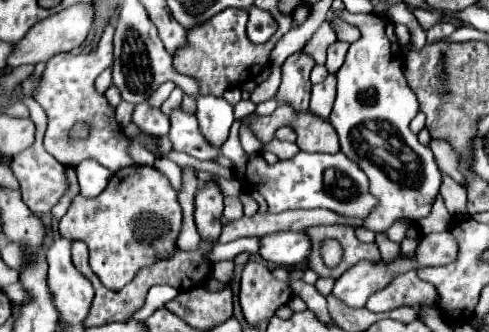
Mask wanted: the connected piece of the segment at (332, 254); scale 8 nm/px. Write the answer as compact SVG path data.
M326 241L324 247L322 247L322 257L324 257L326 265L334 267L340 259L340 245L336 241Z

